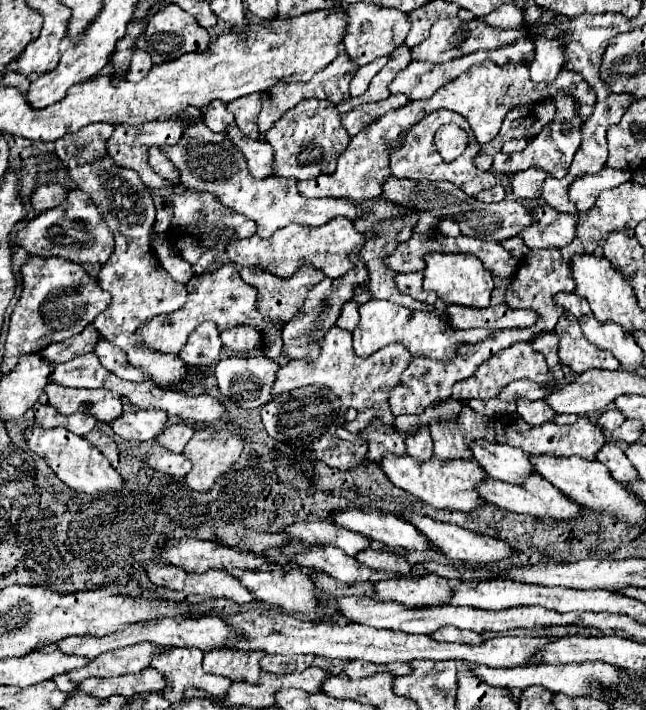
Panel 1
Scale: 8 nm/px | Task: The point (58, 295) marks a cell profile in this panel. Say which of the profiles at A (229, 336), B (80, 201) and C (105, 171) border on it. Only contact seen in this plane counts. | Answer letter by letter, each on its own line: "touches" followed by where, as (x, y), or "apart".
A: apart
B: touches (59, 257)
C: touches (110, 298)

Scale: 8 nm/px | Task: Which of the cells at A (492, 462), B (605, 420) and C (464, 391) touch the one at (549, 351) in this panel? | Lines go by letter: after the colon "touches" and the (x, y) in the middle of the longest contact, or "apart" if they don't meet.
A: apart
B: apart
C: touches (544, 358)

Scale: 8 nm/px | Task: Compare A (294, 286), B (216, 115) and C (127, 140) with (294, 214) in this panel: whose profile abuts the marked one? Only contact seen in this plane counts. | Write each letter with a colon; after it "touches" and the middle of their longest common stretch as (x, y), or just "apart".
A: apart
B: touches (212, 129)
C: touches (180, 139)

